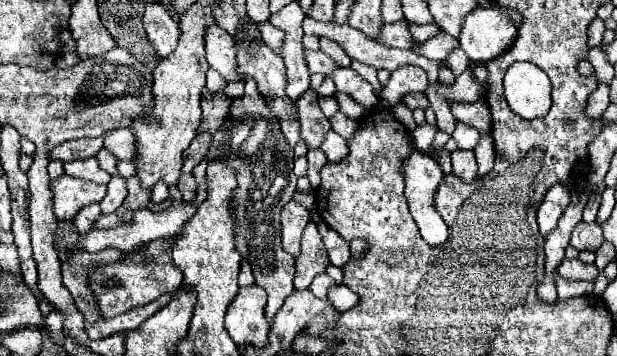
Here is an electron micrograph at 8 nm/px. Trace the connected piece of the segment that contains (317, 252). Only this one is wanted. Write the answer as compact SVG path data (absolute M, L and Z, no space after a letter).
M316 223L306 225L304 235L302 235L302 245L300 245L300 257L296 259L296 279L294 287L304 291L310 287L312 279L320 273L326 271L330 265L330 259L326 257L326 249L322 245L322 237L318 233Z

